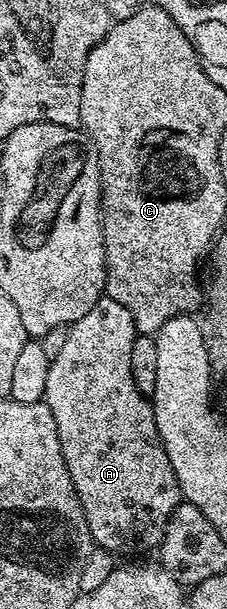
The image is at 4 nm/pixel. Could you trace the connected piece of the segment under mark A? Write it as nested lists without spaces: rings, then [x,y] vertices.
[[[106,296],[97,300],[81,320],[72,322],[68,326],[68,336],[62,351],[56,359],[51,360],[49,377],[45,380],[45,392],[43,401],[47,403],[49,412],[53,412],[53,420],[57,420],[57,436],[61,436],[61,452],[65,456],[65,464],[69,468],[69,476],[73,480],[73,488],[81,500],[81,508],[85,512],[85,524],[89,524],[91,541],[98,549],[108,550],[111,554],[122,556],[122,554],[143,554],[147,548],[158,547],[159,541],[167,527],[169,516],[179,507],[181,495],[179,493],[179,481],[173,472],[173,464],[169,464],[169,456],[163,447],[161,436],[157,432],[157,420],[155,419],[154,405],[133,384],[133,368],[129,368],[129,356],[133,352],[133,340],[137,337],[135,321],[125,308],[125,304],[117,304],[117,300]]]

